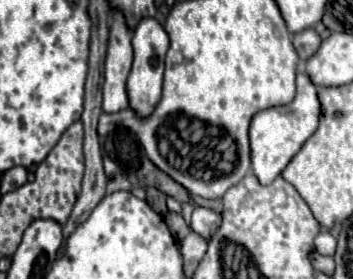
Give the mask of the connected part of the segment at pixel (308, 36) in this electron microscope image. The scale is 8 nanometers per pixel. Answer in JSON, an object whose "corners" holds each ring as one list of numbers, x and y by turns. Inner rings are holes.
{"corners":[[312,28,294,34,294,48,296,48,298,56,300,56,300,62,306,62,318,50,320,42,322,42,320,36]]}

